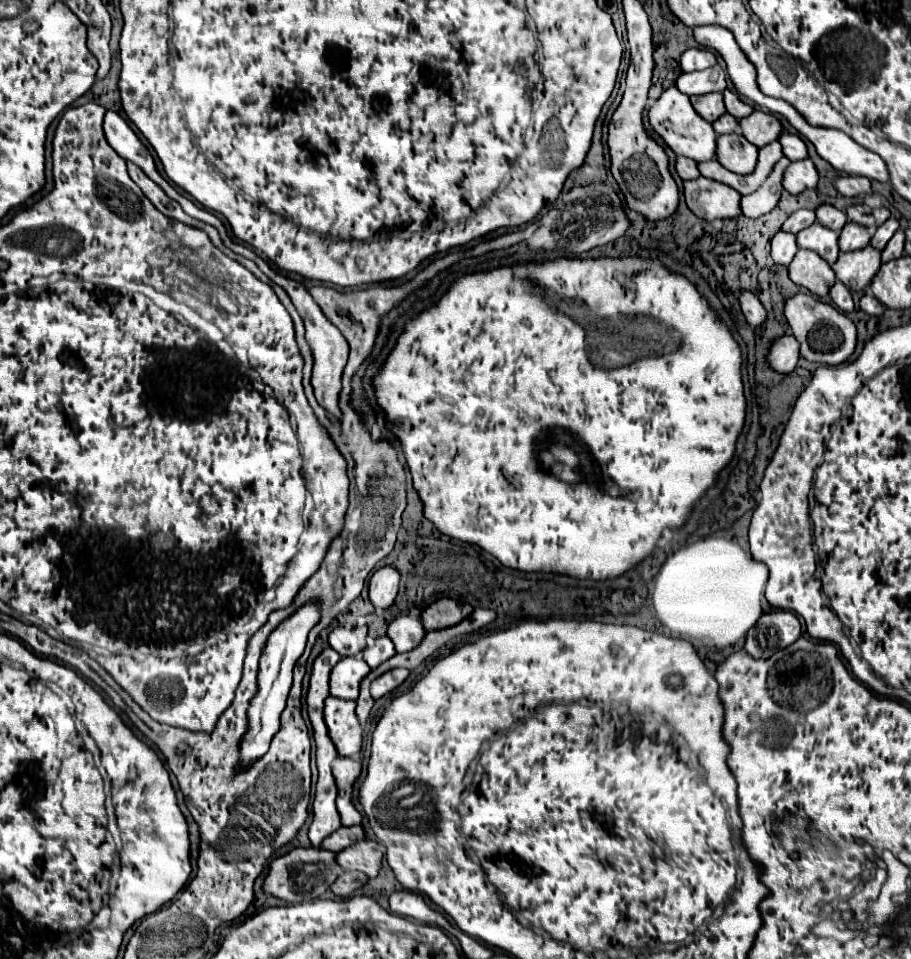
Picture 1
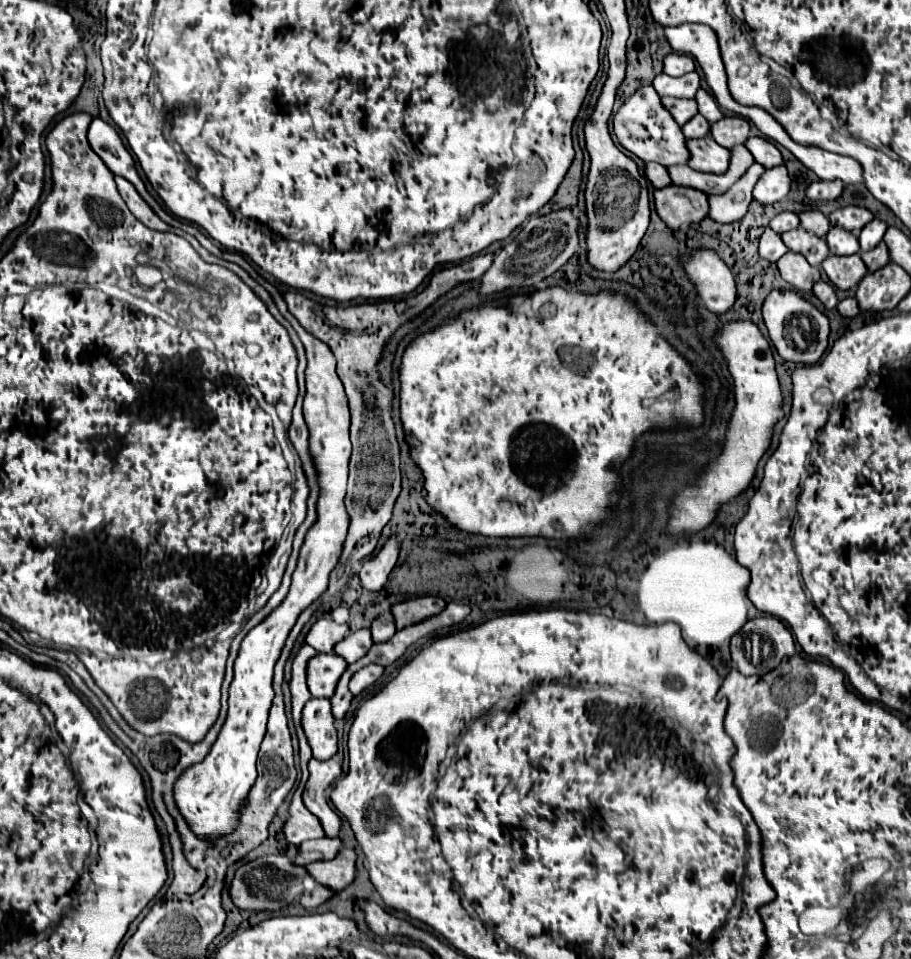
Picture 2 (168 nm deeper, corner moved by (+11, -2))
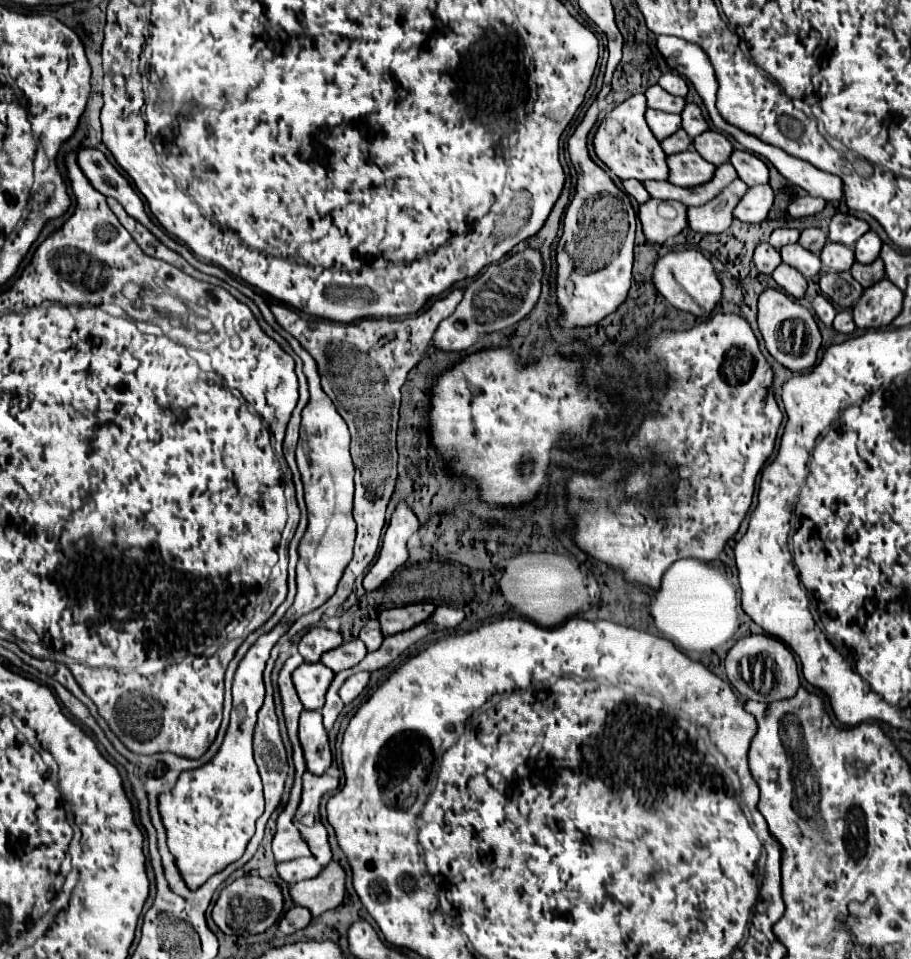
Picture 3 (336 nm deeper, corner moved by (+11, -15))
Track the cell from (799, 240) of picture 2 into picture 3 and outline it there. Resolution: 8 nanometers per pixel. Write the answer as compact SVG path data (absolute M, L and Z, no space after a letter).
M799 243L785 245L781 249L781 257L783 257L783 263L799 269L807 279L815 277L821 271L821 259L817 255L813 255L811 251L803 249Z

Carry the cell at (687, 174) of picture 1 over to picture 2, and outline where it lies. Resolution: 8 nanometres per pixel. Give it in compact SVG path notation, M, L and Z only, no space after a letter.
M647 162L643 174L655 188L663 188L663 186L667 186L671 182L667 178L667 168L663 168L661 164L655 164L655 162Z

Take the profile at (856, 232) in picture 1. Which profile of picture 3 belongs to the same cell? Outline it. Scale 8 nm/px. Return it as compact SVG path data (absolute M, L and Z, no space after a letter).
M827 241L827 245L821 251L821 261L831 271L839 271L841 273L841 271L849 271L851 269L851 265L855 261L855 255L853 255L851 247Z

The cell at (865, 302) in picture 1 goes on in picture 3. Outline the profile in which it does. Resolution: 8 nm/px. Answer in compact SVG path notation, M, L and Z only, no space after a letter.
M849 311L837 313L837 317L835 317L835 321L833 321L833 327L835 327L835 331L839 331L839 333L853 333L855 323L853 323L851 313L849 313Z

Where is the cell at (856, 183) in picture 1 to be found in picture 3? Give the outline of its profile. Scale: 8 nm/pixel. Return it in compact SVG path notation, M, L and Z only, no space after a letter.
M801 197L801 199L795 199L791 205L789 205L789 215L799 219L799 217L809 217L809 215L817 215L825 209L827 201L825 199L819 199L819 197Z

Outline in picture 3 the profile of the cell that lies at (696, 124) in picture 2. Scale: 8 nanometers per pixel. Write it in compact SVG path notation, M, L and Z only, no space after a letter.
M679 129L679 131L673 133L669 139L663 139L661 145L663 145L663 151L665 151L667 155L675 155L675 153L681 153L681 151L691 149L691 137L689 137L683 129Z

